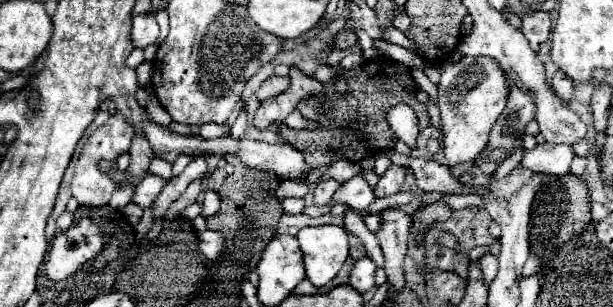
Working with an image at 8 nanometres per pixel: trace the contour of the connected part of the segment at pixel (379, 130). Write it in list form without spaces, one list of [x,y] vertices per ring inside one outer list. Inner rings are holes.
[[[376,56],[374,60],[366,60],[360,68],[356,70],[346,70],[340,74],[348,82],[348,92],[342,98],[334,98],[334,110],[328,112],[326,116],[316,112],[318,98],[308,98],[304,102],[298,102],[298,110],[306,120],[314,120],[320,126],[316,130],[290,130],[286,124],[278,126],[278,134],[284,138],[286,144],[292,144],[296,150],[304,154],[306,160],[306,176],[320,168],[322,164],[332,164],[332,154],[338,150],[340,160],[350,160],[350,162],[360,162],[366,156],[374,156],[378,150],[394,148],[398,136],[386,122],[386,112],[404,102],[414,108],[418,120],[420,120],[420,130],[430,126],[428,118],[428,106],[420,104],[416,94],[418,88],[410,76],[410,68],[390,60],[388,56]],[[306,110],[306,112],[304,112]],[[348,130],[348,134],[346,134]],[[356,132],[356,136],[354,136]]]

